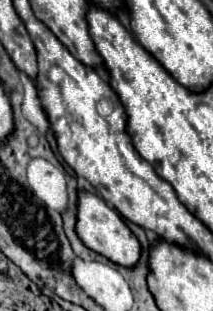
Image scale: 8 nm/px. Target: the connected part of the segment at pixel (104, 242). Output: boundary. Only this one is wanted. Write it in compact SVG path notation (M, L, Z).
M79 192L79 214L77 214L77 234L81 242L95 250L97 254L105 256L107 260L125 266L125 268L135 268L139 258L141 258L141 244L133 236L133 232L127 228L123 218L115 208L109 208L97 194L93 192Z

